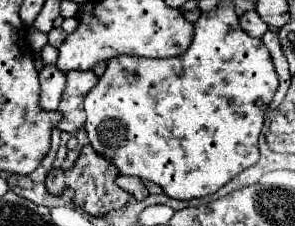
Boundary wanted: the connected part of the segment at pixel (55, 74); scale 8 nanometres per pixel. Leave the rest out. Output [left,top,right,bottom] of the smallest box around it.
[39,66,67,110]

